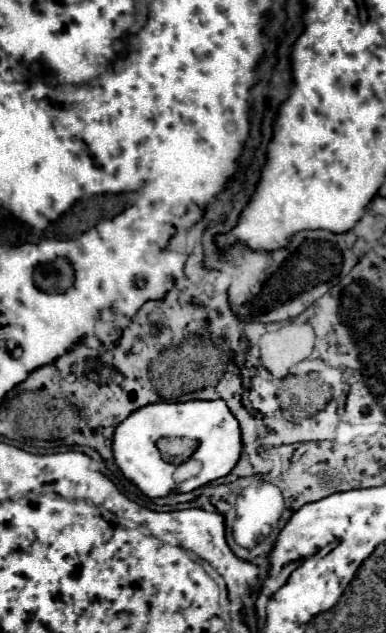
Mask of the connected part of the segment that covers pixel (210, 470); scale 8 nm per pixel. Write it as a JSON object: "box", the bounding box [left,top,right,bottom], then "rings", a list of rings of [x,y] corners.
{"box":[113,399,243,497],"rings":[[[217,399],[217,401],[185,401],[185,403],[151,403],[137,411],[133,411],[125,421],[121,421],[113,435],[113,457],[115,465],[121,469],[121,473],[133,481],[141,493],[147,497],[165,497],[171,491],[180,493],[189,492],[189,479],[179,483],[173,481],[173,465],[163,461],[159,451],[155,449],[157,439],[165,435],[173,435],[181,429],[197,431],[197,461],[201,461],[201,471],[197,475],[197,487],[207,485],[219,477],[225,477],[235,463],[239,461],[243,443],[241,443],[241,431],[239,423],[229,411],[229,407]]]}

